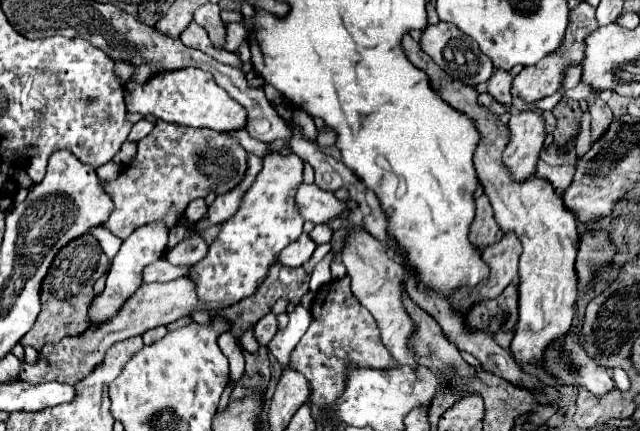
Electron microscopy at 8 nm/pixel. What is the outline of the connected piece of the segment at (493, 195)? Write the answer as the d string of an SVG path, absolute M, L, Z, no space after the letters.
M404 36L402 46L406 50L406 56L412 60L412 64L420 70L424 70L430 76L432 88L446 100L452 108L468 114L476 120L482 140L478 144L474 166L478 172L478 180L484 186L500 228L504 232L512 230L522 240L524 252L520 256L520 320L516 326L516 334L512 338L510 350L518 362L536 364L540 360L540 354L552 340L566 334L572 326L574 318L574 302L578 298L576 290L576 246L578 246L578 222L574 212L568 212L564 208L562 194L556 192L556 188L536 174L532 174L528 180L514 180L508 168L504 168L502 152L506 148L506 142L510 140L510 128L502 118L494 112L488 112L488 108L480 108L478 104L478 90L476 86L466 86L460 80L454 80L448 76L434 60L420 52L420 44L412 40L412 36Z

